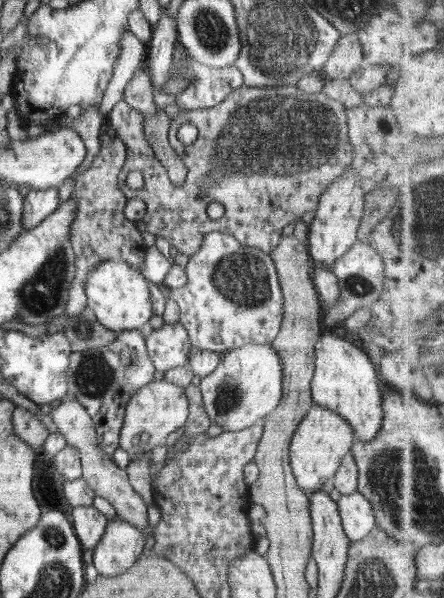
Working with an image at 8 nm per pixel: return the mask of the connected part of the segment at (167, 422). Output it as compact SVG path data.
M164 379L153 380L136 391L128 401L124 423L119 435L119 448L129 454L146 453L156 446L165 445L172 432L184 427L189 415L189 402L185 388Z

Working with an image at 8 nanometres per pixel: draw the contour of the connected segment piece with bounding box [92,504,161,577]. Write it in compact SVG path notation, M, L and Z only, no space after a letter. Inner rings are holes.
M153 504L148 506L148 528L140 530L125 520L109 520L104 534L93 550L92 565L98 576L113 577L129 570L146 550L146 538L154 532L161 520L160 508Z

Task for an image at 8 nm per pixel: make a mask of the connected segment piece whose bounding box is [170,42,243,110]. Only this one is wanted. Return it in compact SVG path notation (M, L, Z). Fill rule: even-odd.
M177 42L175 48L174 53L172 53L170 79L182 78L182 80L192 80L192 84L188 84L188 86L184 88L184 91L177 95L176 104L180 106L182 110L203 110L220 105L220 102L223 102L234 90L242 87L243 74L235 64L225 67L212 67L192 59L182 43Z

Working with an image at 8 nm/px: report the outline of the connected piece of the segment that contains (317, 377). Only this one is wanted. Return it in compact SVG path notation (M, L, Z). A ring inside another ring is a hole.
M322 333L319 341L315 344L315 370L311 382L311 396L314 404L318 404L328 410L339 414L352 428L356 441L366 443L376 439L384 420L382 409L382 382L383 374L388 372L380 363L374 360L360 347L339 337L334 333Z

